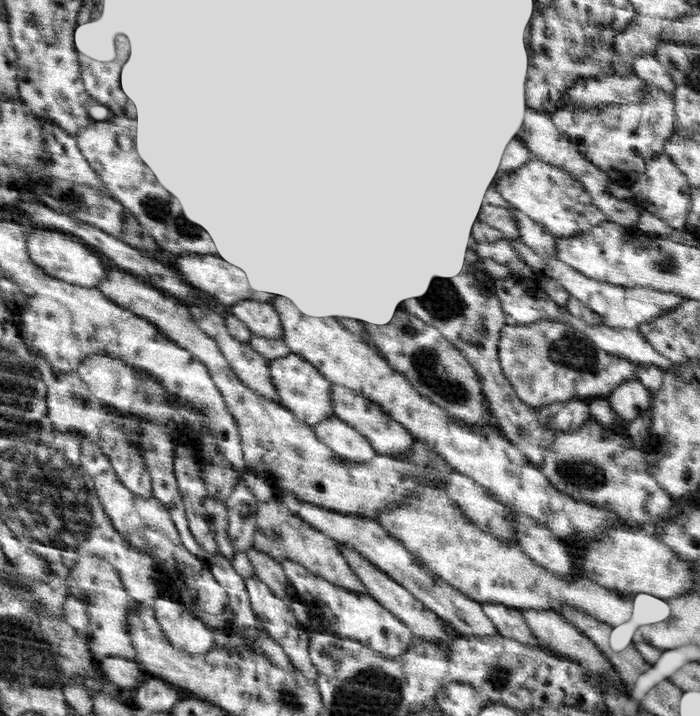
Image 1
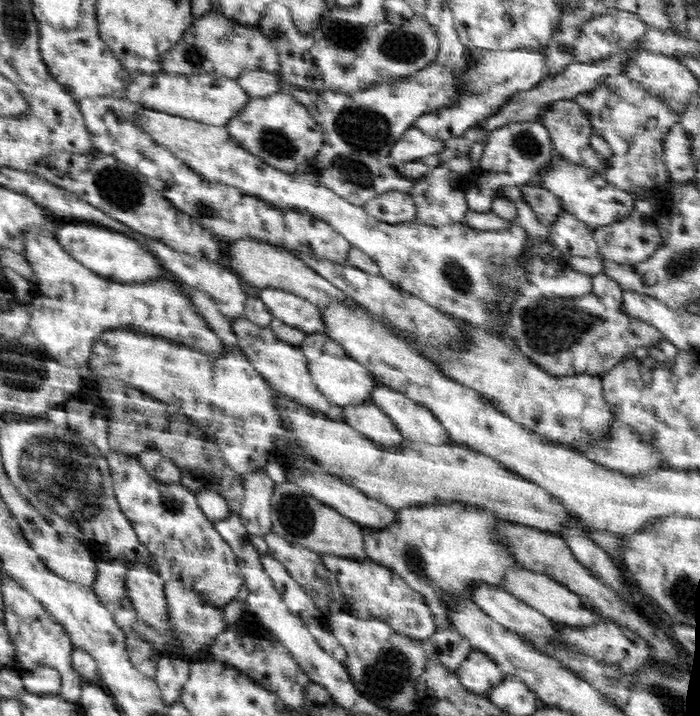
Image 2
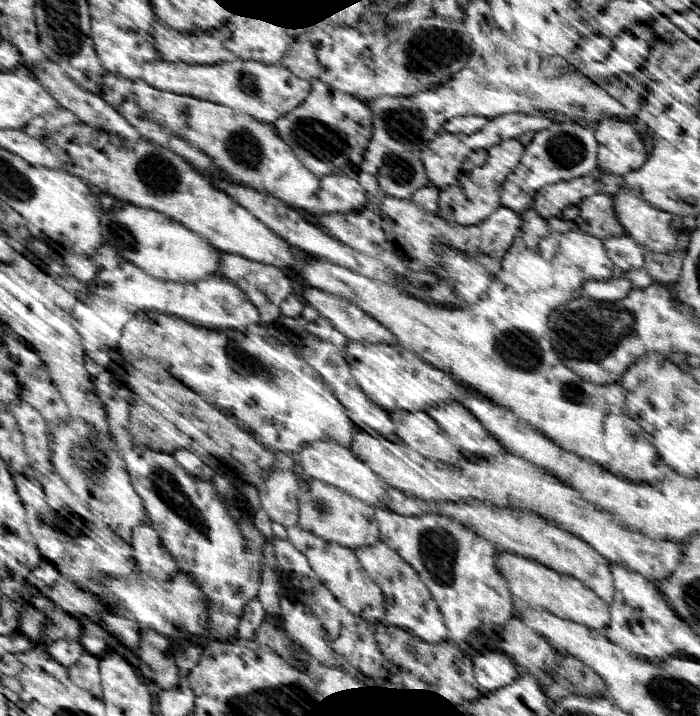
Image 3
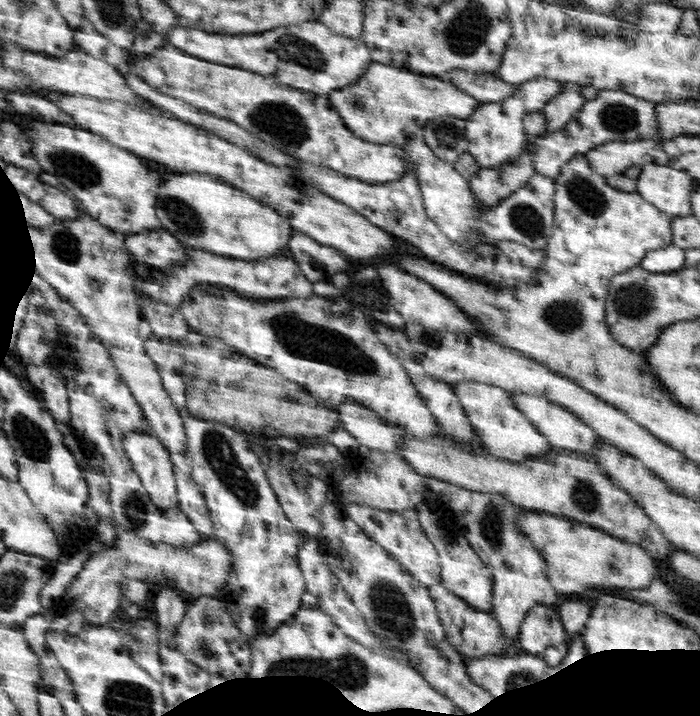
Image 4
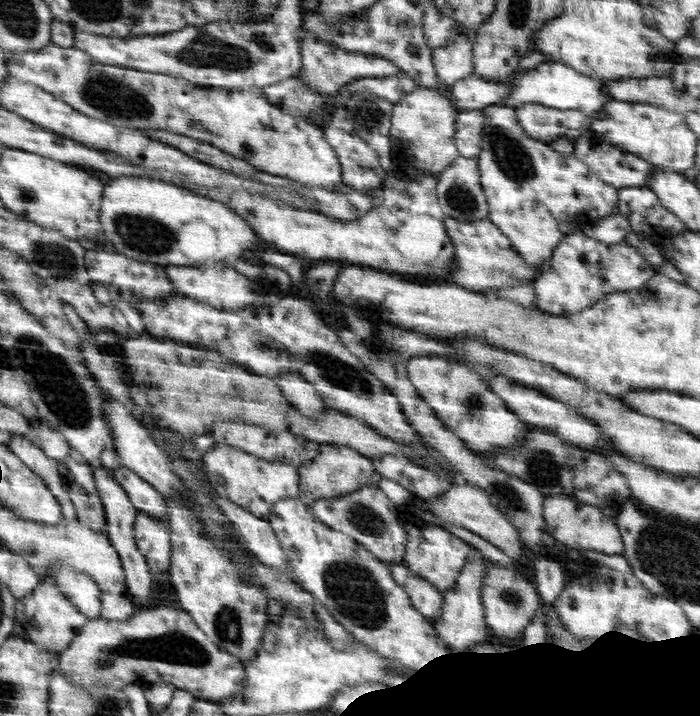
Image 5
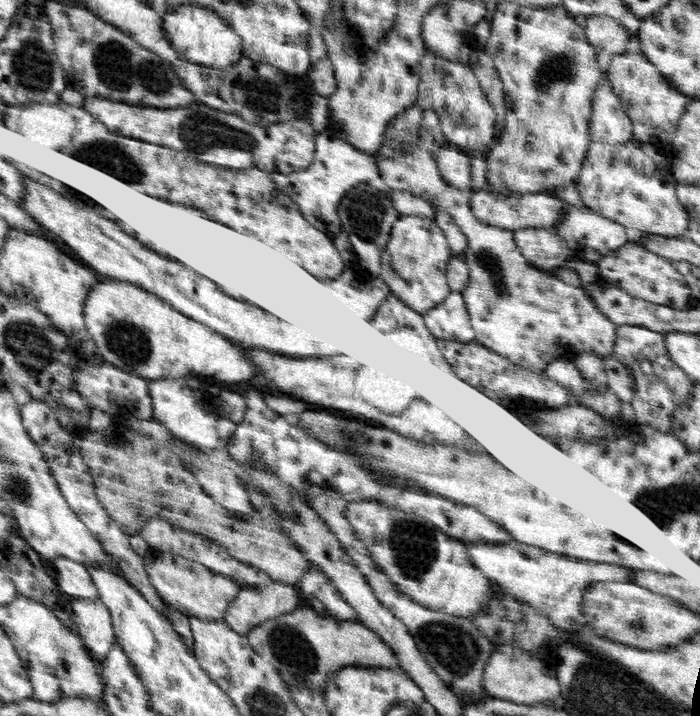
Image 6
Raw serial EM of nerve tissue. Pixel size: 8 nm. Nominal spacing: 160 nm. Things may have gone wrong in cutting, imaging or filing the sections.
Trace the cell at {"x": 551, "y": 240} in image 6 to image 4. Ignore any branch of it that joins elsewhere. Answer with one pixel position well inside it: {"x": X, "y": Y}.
{"x": 611, "y": 159}

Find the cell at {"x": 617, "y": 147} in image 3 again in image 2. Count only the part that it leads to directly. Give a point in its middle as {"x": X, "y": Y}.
{"x": 571, "y": 132}

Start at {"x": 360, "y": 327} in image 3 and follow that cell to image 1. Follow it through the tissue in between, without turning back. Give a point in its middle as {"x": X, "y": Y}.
{"x": 264, "y": 320}

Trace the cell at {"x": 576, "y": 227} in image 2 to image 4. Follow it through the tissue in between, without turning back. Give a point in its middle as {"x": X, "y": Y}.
{"x": 688, "y": 232}

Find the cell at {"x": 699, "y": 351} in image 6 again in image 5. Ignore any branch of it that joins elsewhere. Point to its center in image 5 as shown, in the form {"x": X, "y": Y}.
{"x": 675, "y": 191}

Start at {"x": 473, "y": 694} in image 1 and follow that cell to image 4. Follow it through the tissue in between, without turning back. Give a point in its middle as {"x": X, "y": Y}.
{"x": 542, "y": 628}

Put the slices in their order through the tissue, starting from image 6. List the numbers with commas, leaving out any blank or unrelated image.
6, 5, 4, 3, 2, 1

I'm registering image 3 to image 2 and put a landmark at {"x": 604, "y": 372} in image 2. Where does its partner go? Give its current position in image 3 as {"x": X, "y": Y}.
{"x": 635, "y": 377}

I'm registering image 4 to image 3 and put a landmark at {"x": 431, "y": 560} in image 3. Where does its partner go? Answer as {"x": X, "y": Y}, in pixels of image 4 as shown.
{"x": 483, "y": 528}

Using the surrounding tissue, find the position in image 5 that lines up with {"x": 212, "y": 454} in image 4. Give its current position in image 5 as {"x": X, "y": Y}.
{"x": 168, "y": 459}

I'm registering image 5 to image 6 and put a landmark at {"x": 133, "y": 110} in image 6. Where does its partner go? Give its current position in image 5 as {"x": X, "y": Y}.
{"x": 120, "y": 37}

